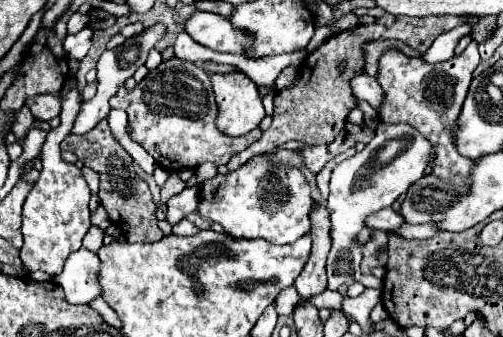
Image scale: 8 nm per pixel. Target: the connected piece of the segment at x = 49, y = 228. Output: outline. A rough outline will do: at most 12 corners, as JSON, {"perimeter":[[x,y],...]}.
{"perimeter":[[76,73],[22,207],[28,271],[58,275],[90,229],[90,189],[60,141],[80,111]]}

